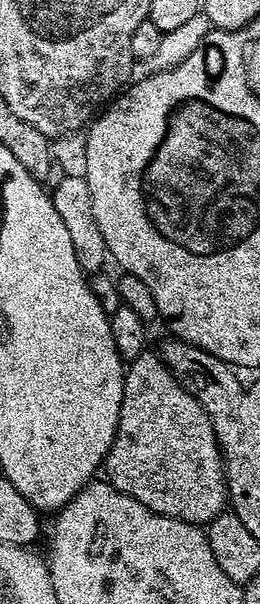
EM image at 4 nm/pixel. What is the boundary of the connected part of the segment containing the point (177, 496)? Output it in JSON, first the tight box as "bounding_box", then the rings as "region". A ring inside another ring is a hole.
{"bounding_box":[103,349,229,525],"region":[[[146,349],[141,351],[139,357],[135,357],[128,364],[125,372],[125,384],[123,385],[123,405],[119,409],[119,425],[115,433],[115,441],[111,445],[103,464],[103,475],[115,489],[135,497],[135,501],[147,505],[147,509],[151,509],[157,515],[166,515],[179,521],[207,525],[213,518],[226,510],[229,488],[225,486],[225,461],[221,458],[221,447],[217,443],[215,429],[211,425],[209,415],[203,409],[203,405],[197,397],[189,392],[188,387],[182,387],[179,380],[169,372],[169,366],[161,360],[161,356],[156,350]]]}

